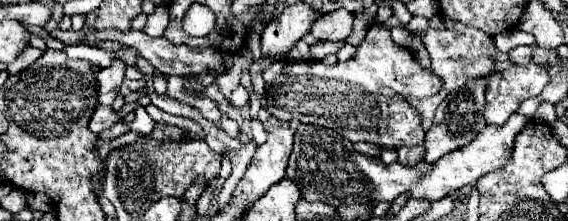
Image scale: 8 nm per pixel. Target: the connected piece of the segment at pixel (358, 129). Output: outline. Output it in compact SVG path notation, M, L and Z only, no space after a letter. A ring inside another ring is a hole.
M372 24L366 38L356 48L356 54L346 62L338 62L334 66L324 66L316 60L306 64L288 62L282 74L268 84L262 104L280 120L318 124L338 132L350 142L372 142L382 148L402 148L424 142L420 126L422 116L418 116L412 100L430 98L440 90L442 80L438 80L432 70L424 70L408 48L394 44L386 26Z

